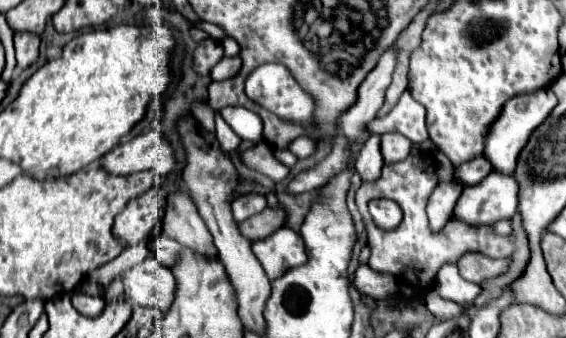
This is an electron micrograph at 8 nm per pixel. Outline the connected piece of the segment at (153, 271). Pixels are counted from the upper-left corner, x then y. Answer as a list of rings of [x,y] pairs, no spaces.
[[[148,256],[144,262],[132,266],[124,274],[124,292],[132,304],[152,306],[166,312],[174,298],[176,280],[170,268],[160,264],[156,258]]]

